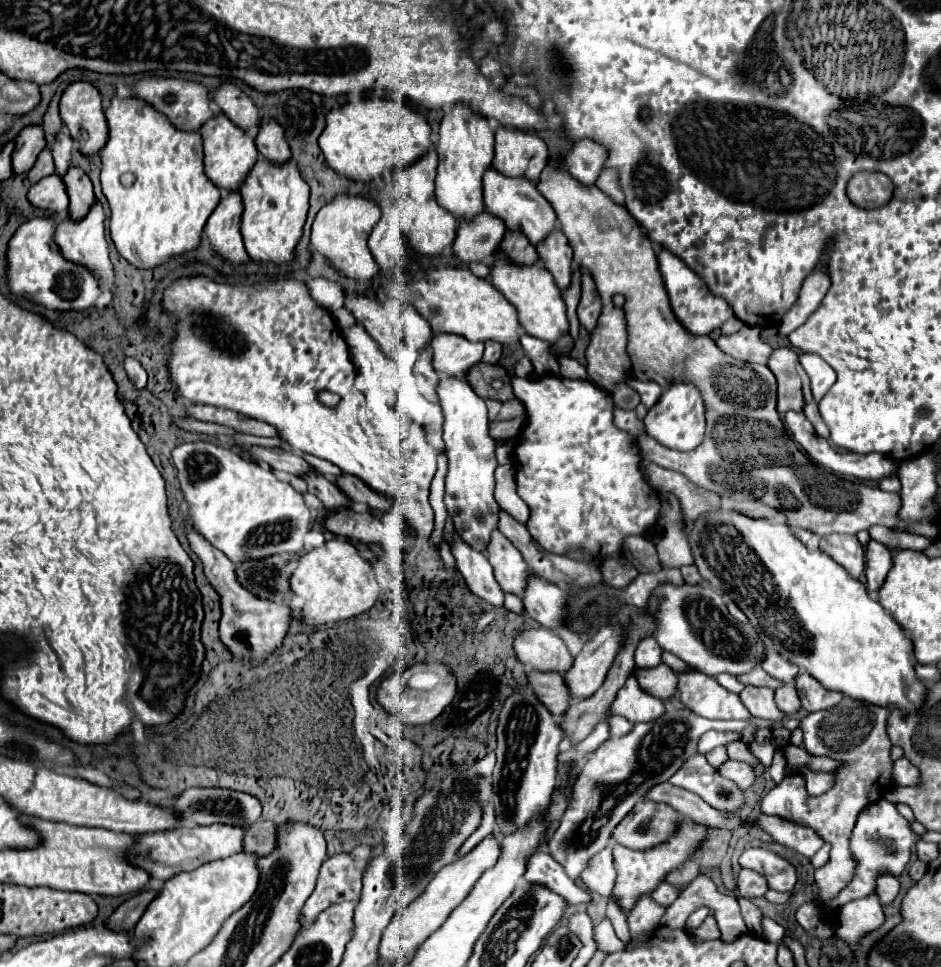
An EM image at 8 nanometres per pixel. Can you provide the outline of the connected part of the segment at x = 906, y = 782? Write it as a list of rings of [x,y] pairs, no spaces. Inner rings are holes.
[[[900,758],[894,762],[892,780],[896,786],[918,786],[920,784],[920,772],[906,758]]]

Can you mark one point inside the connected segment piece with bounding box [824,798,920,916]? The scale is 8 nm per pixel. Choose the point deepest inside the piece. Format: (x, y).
(880, 820)

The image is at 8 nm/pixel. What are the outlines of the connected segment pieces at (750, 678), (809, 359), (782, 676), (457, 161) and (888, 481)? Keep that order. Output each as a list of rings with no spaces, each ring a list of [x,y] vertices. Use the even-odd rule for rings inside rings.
[[[756,668],[754,672],[748,672],[748,674],[738,676],[738,680],[744,682],[744,684],[750,684],[750,686],[774,686],[772,682],[776,682],[776,680],[768,678],[768,680],[770,680],[770,684],[768,684],[768,682],[766,682],[766,672],[760,670],[760,668]]]
[[[800,354],[800,364],[806,370],[806,374],[810,376],[814,400],[820,402],[822,396],[836,382],[836,372],[820,356],[816,356],[816,354]]]
[[[766,650],[766,660],[762,660],[762,668],[772,678],[780,680],[782,684],[794,682],[794,676],[798,676],[798,672],[800,672],[800,668],[794,668],[794,664],[790,664],[782,656],[778,656],[778,652],[774,652],[774,650]]]
[[[454,104],[452,110],[440,122],[438,140],[438,176],[436,176],[436,200],[450,210],[456,218],[472,218],[484,210],[482,202],[482,174],[490,168],[494,158],[494,132],[488,120],[478,116],[466,104]]]
[[[896,475],[882,478],[882,480],[879,480],[878,486],[880,489],[886,492],[899,492],[901,490],[901,484]]]

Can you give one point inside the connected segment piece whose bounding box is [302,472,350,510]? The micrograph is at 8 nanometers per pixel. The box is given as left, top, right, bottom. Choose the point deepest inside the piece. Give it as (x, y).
(333, 499)

